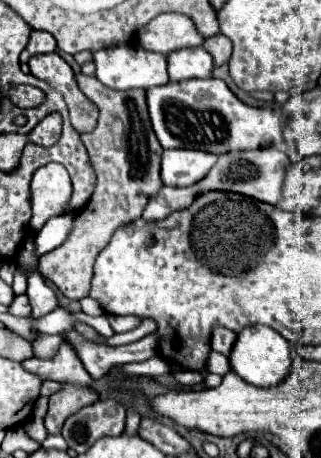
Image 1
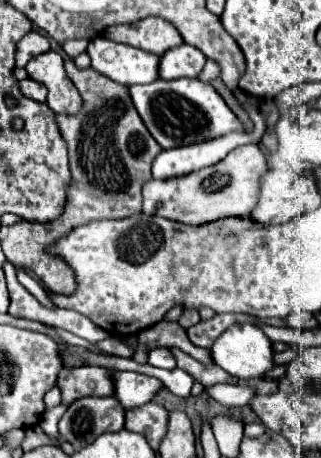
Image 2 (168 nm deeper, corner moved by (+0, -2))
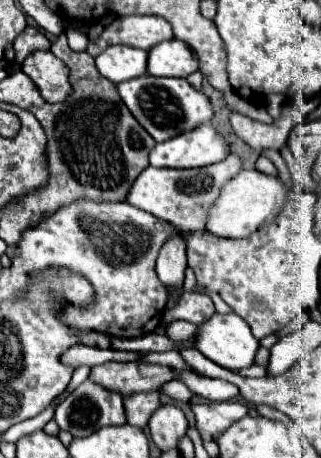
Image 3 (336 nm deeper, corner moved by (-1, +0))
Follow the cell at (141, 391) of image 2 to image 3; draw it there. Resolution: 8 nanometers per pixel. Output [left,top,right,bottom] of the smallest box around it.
[163,381,195,403]

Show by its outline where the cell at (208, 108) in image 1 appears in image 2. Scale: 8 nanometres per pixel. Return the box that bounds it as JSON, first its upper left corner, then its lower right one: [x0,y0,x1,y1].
[130,79,246,149]

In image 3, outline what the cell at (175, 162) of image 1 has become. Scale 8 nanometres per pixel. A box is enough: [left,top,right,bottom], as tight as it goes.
[149,123,227,169]

